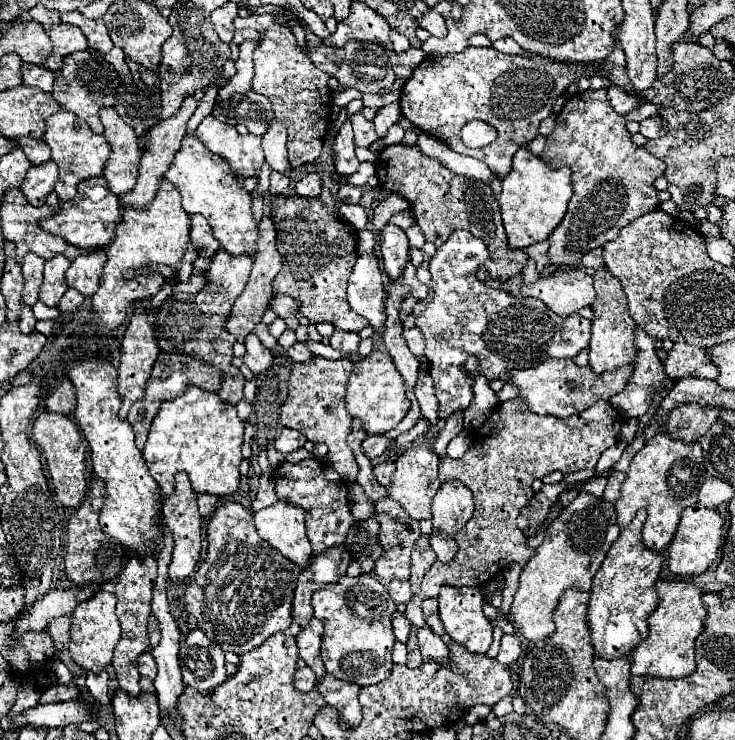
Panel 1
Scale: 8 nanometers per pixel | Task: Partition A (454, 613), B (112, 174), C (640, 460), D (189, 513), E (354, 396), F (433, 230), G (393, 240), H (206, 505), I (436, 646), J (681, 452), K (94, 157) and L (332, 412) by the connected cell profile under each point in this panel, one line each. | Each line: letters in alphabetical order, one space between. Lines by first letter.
A
B
C J
D
E
F
G
H
I
K
L

